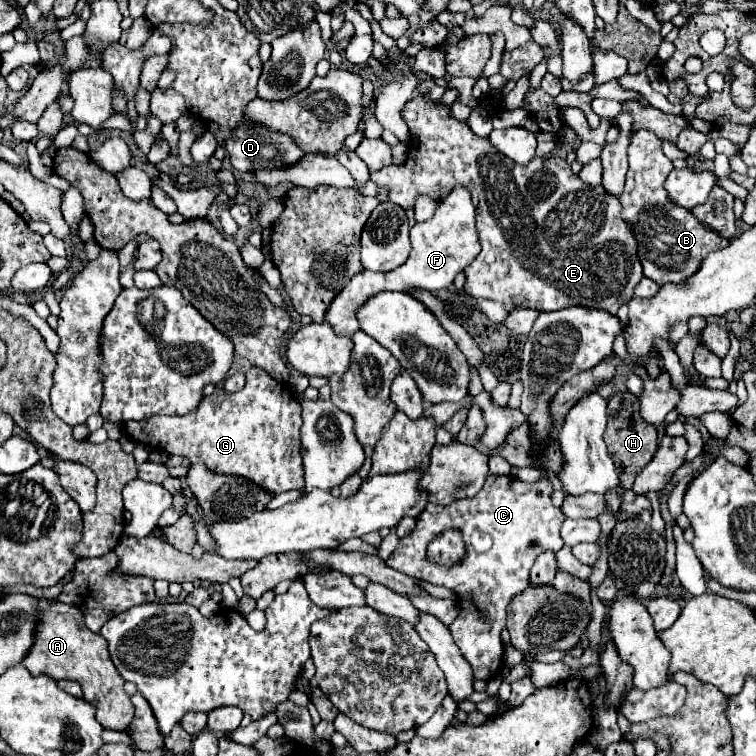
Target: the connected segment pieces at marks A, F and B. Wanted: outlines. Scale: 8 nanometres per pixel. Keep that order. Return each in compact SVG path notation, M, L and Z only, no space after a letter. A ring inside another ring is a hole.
M38 597L36 603L38 611L38 623L34 631L34 643L28 649L26 657L22 659L22 665L32 673L40 675L46 673L48 677L60 681L60 679L72 679L82 685L84 699L96 707L96 719L104 729L124 731L128 723L132 721L134 709L130 697L124 693L122 685L124 679L118 675L110 655L106 639L100 633L92 633L84 625L84 617L78 607L74 605L62 605L58 599L46 599Z
M462 185L454 187L452 193L438 203L434 215L428 221L416 223L410 229L410 241L412 251L402 267L388 273L362 271L360 275L352 277L352 281L334 297L334 301L326 309L324 319L326 323L330 323L336 335L350 337L358 329L352 311L356 311L356 307L360 307L360 303L364 303L364 299L368 299L368 295L374 295L376 291L408 291L412 287L440 291L454 281L454 277L480 253L480 241L476 231L476 209L472 205L470 191Z
M638 129L632 135L632 143L628 147L628 159L630 159L630 169L626 173L626 187L624 193L620 195L620 203L624 207L622 215L628 221L628 207L644 207L644 215L636 215L636 241L638 241L638 257L644 267L644 277L656 281L658 285L666 283L684 283L688 277L692 277L704 257L716 249L726 247L730 241L720 239L714 231L708 231L690 211L684 211L676 207L664 189L664 179L668 173L674 169L672 161L662 153L660 139L646 131ZM658 239L666 245L666 251L654 249L652 241Z

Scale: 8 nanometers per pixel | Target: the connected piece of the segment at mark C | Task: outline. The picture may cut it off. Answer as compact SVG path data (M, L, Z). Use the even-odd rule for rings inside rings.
M488 475L484 487L472 499L454 501L446 507L432 505L432 503L426 505L426 509L416 519L416 527L412 529L412 533L400 539L396 551L386 561L392 569L396 569L404 575L424 579L432 585L440 585L440 587L446 587L446 589L456 593L460 613L448 629L450 629L456 645L460 647L462 655L472 665L474 679L484 679L486 681L486 679L492 679L500 671L500 667L504 663L502 661L504 647L502 647L500 633L506 625L506 607L508 607L508 603L516 595L520 595L524 591L524 587L528 587L528 575L530 575L530 567L532 567L534 559L544 551L554 551L556 553L564 545L564 543L560 543L560 523L564 521L564 517L562 517L562 511L556 509L550 501L552 491L554 491L554 487L546 477L538 479L536 483L524 483L524 481L514 479L510 475ZM446 529L458 529L462 533L462 539L464 539L464 545L466 545L464 557L454 567L444 567L444 565L438 565L438 563L432 563L432 561L426 559L428 543Z

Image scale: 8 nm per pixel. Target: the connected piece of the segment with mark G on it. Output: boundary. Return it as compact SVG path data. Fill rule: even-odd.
M252 367L246 371L246 385L244 389L236 393L226 393L222 387L216 387L212 395L202 397L196 411L190 411L188 415L180 417L150 417L146 421L128 421L124 423L126 433L138 441L150 443L154 449L162 449L168 455L180 455L186 457L190 463L202 461L212 473L220 475L238 475L260 489L278 495L288 489L302 489L304 487L304 467L302 467L302 455L300 455L300 427L302 427L302 415L300 415L300 403L296 403L296 397L288 391L286 385L270 379L266 371L260 367Z

